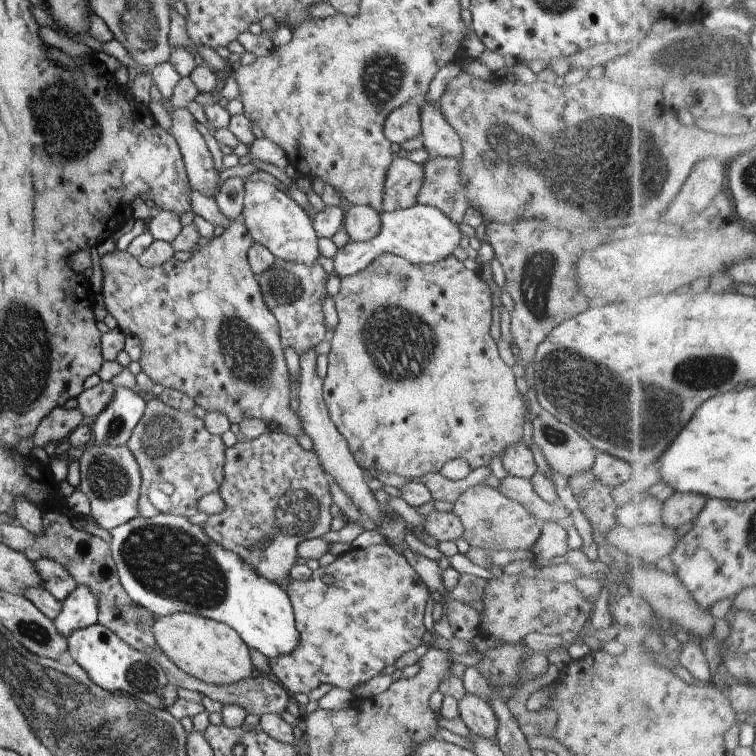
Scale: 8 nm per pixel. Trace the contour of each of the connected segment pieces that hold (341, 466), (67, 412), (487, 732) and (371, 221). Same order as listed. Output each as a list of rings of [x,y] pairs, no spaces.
[[[313,347],[308,348],[306,351],[301,351],[298,356],[299,377],[297,381],[299,384],[297,384],[296,399],[299,405],[297,406],[296,413],[300,418],[302,432],[311,439],[313,443],[312,450],[316,454],[320,467],[325,473],[329,474],[340,489],[349,496],[352,500],[352,504],[355,507],[358,506],[357,510],[361,514],[361,517],[366,516],[364,518],[375,521],[380,528],[378,533],[383,536],[387,544],[397,550],[401,550],[402,546],[405,545],[403,542],[405,522],[403,520],[389,520],[385,515],[389,509],[373,497],[373,493],[363,481],[363,471],[351,456],[345,439],[337,432],[335,425],[330,421],[326,404],[323,402],[322,397],[322,379],[315,373],[316,356]]]
[[[62,407],[52,408],[37,425],[32,440],[35,446],[43,449],[45,444],[54,442],[59,444],[83,420],[83,415],[77,407],[67,409]]]
[[[468,693],[457,702],[458,716],[471,734],[480,739],[494,741],[497,721],[492,708],[483,700]]]
[[[371,205],[345,206],[341,227],[351,242],[367,242],[380,231],[380,214]]]

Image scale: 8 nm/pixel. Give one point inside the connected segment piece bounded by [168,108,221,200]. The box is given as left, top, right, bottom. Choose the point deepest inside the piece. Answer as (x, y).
(201, 175)

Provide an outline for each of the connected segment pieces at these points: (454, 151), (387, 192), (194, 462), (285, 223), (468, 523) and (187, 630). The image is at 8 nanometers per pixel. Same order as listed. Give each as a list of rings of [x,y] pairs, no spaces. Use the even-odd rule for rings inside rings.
[[[438,102],[420,111],[421,127],[417,138],[427,152],[428,159],[451,157],[456,159],[462,153],[458,134],[445,122],[439,112]]]
[[[394,156],[386,170],[384,185],[382,188],[381,212],[391,212],[417,204],[416,196],[419,192],[423,178],[422,164],[413,163],[406,157]]]
[[[159,399],[148,400],[144,411],[134,426],[126,447],[137,461],[140,472],[140,489],[138,490],[138,514],[149,517],[152,514],[167,513],[181,515],[186,519],[198,512],[197,501],[206,494],[217,492],[223,480],[225,446],[220,436],[207,432],[203,421],[195,418],[189,411],[178,411],[167,406]]]
[[[249,180],[244,183],[242,198],[242,221],[248,235],[264,246],[275,259],[290,263],[313,265],[321,250],[317,250],[317,238],[312,221],[289,195],[275,186],[261,180]]]
[[[483,484],[465,490],[454,502],[451,512],[463,525],[463,540],[473,548],[497,551],[528,550],[540,533],[541,524],[522,504],[507,498],[497,489]]]
[[[174,612],[155,617],[152,633],[162,656],[201,682],[218,687],[231,685],[253,676],[256,671],[249,657],[249,647],[226,624],[199,615]]]

